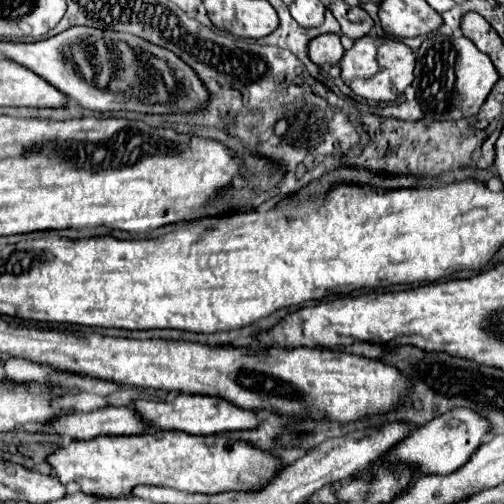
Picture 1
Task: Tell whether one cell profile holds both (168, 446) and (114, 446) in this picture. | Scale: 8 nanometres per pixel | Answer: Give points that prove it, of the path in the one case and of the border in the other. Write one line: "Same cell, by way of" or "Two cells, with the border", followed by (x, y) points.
Same cell, by way of (142, 441)

